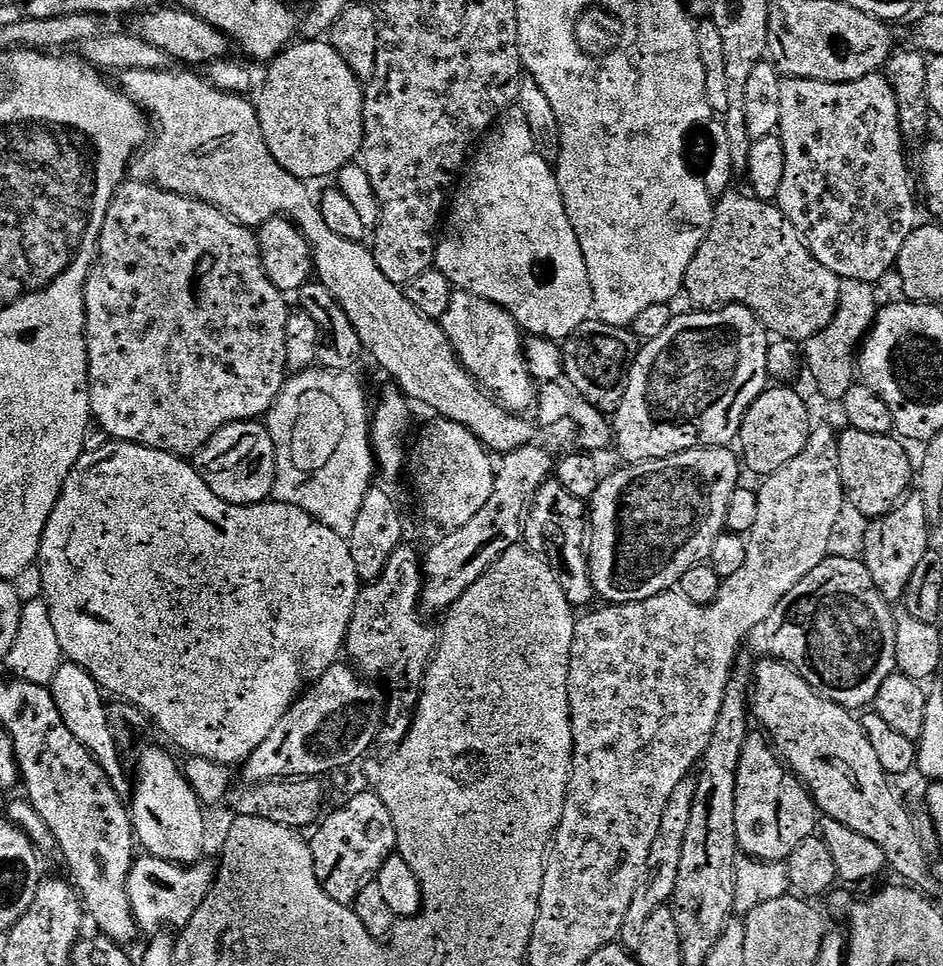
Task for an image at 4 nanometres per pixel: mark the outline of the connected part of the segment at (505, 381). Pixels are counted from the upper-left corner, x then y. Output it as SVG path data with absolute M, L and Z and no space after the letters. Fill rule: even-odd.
M460 290L452 297L452 307L448 309L442 327L448 333L448 339L452 341L464 369L485 392L496 398L537 395L537 385L528 373L522 351L522 329L515 318L502 315L501 309L489 300ZM499 328L501 332L496 332Z

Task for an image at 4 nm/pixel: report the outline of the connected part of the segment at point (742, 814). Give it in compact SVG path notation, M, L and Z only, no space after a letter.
M749 746L744 749L744 754L740 759L736 779L736 830L734 836L735 839L740 839L740 848L748 855L746 857L753 861L784 862L796 849L807 844L817 835L818 805L812 799L812 794L808 791L804 781L795 772L789 770L785 761L771 747L769 748Z

